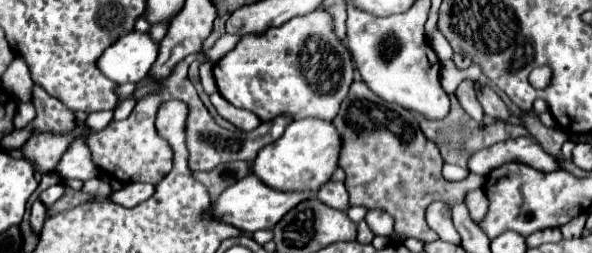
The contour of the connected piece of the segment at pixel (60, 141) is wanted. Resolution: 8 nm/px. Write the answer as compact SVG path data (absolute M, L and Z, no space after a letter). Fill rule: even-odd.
M78 124L78 128L72 134L54 136L54 134L36 134L24 144L26 158L36 162L38 172L52 172L58 164L60 156L66 152L68 144L84 130L84 124Z

